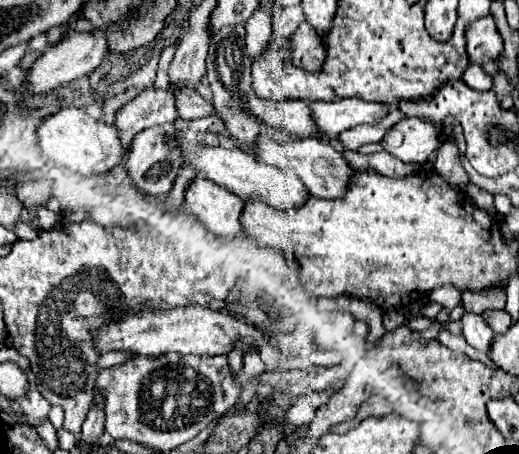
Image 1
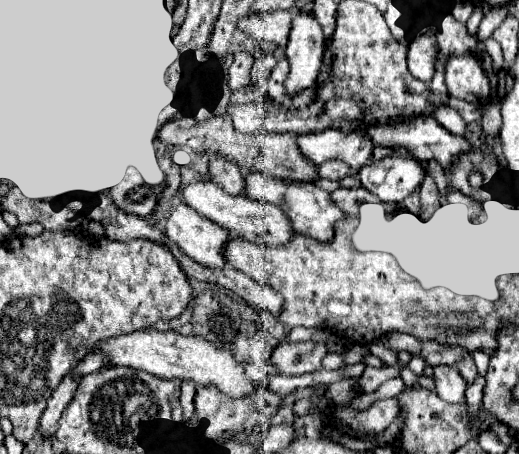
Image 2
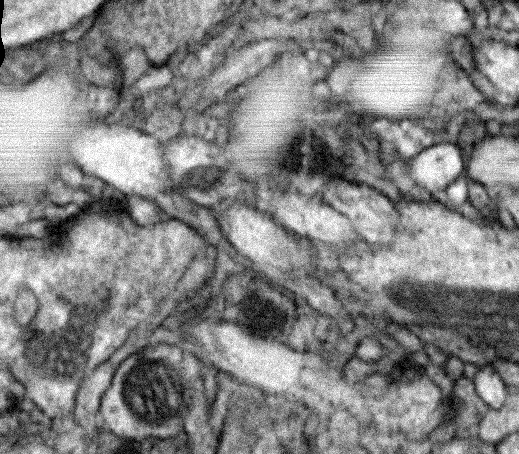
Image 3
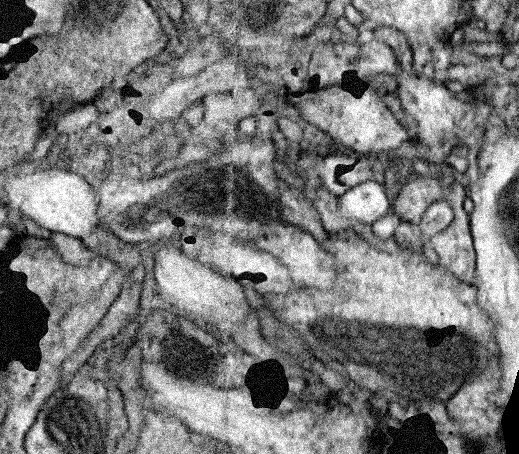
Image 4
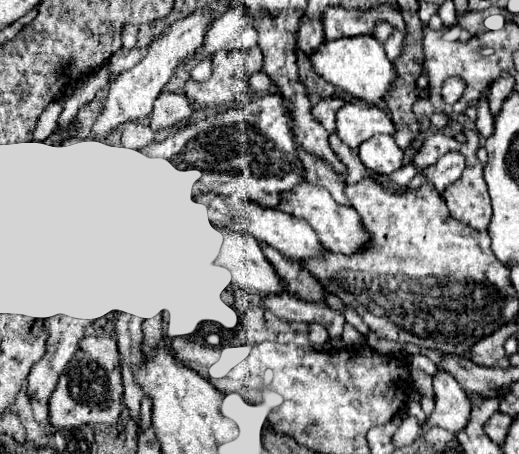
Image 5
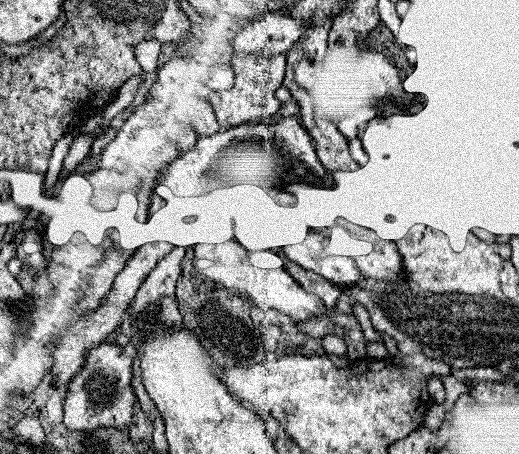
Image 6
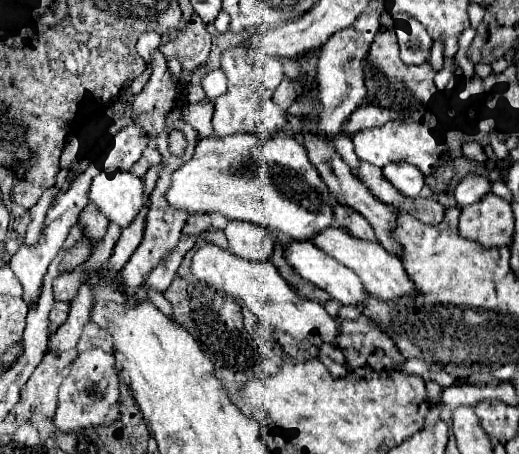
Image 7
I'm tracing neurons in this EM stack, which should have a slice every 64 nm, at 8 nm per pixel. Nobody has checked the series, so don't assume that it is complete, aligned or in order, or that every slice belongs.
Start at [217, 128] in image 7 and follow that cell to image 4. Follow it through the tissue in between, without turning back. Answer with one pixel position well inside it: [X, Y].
[224, 112]

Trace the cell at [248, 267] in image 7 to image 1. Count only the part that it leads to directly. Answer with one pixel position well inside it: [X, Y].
[220, 207]

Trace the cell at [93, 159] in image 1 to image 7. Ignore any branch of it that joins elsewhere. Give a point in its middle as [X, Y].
[118, 193]

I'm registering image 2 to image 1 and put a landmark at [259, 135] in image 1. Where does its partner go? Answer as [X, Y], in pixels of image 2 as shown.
[238, 164]

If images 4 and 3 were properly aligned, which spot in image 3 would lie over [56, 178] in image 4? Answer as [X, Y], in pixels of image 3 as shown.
[131, 141]

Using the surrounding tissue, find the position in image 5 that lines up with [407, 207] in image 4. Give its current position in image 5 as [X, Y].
[421, 156]

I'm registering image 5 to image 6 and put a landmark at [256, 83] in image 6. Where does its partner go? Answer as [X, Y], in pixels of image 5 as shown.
[232, 72]

